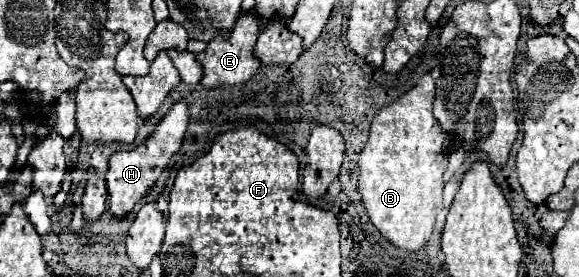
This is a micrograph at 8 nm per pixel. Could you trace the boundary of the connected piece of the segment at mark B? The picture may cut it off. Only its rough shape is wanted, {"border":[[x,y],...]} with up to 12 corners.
{"border":[[435,81],[375,113],[359,193],[387,241],[417,251],[443,207],[451,141]]}

